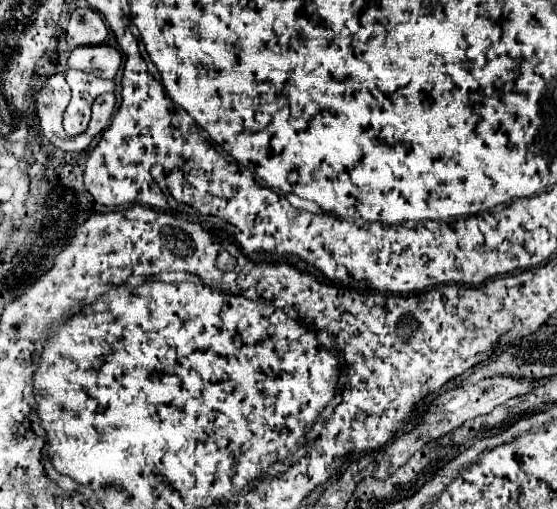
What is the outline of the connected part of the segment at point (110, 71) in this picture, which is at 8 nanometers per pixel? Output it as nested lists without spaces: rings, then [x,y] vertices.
[[[109,44],[75,48],[67,60],[66,70],[68,66],[89,74],[97,74],[99,78],[115,78],[121,66],[121,52]]]

